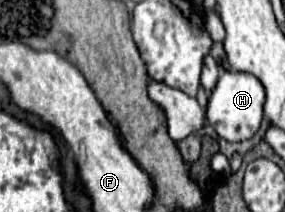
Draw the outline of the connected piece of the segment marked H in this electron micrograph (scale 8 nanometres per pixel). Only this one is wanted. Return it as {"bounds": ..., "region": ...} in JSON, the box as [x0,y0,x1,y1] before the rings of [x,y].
{"bounds":[206,72,266,142],"region":[[[222,72],[216,88],[210,94],[210,102],[206,108],[208,124],[218,132],[220,138],[228,142],[250,140],[260,130],[264,118],[264,102],[266,92],[264,86],[258,82],[258,78],[244,72]]]}

